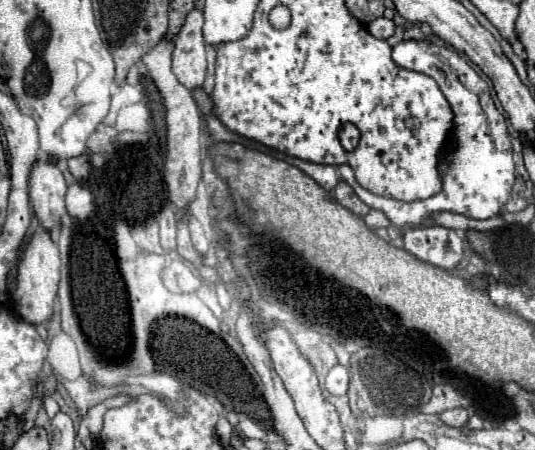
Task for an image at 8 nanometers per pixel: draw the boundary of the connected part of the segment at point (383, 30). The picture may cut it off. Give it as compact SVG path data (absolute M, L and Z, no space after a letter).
M382 16L382 18L372 20L372 22L366 26L366 30L370 30L370 34L372 34L374 38L386 40L386 38L390 38L390 36L394 34L394 22Z

